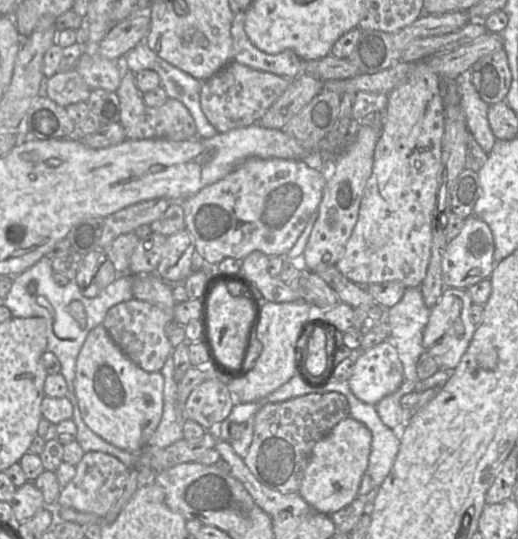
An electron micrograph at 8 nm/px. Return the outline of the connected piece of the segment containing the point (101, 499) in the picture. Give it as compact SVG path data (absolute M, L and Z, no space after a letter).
M101 451L85 452L75 468L74 477L62 487L55 507L73 508L105 516L122 495L130 478L130 468L115 456Z

